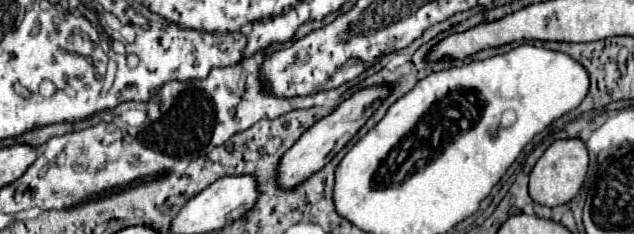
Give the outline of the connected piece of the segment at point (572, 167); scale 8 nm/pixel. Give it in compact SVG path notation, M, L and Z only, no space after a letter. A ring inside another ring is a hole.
M558 140L554 142L542 158L536 162L536 166L530 172L530 198L536 204L554 208L560 204L570 202L582 188L582 182L588 172L588 150L582 140Z

